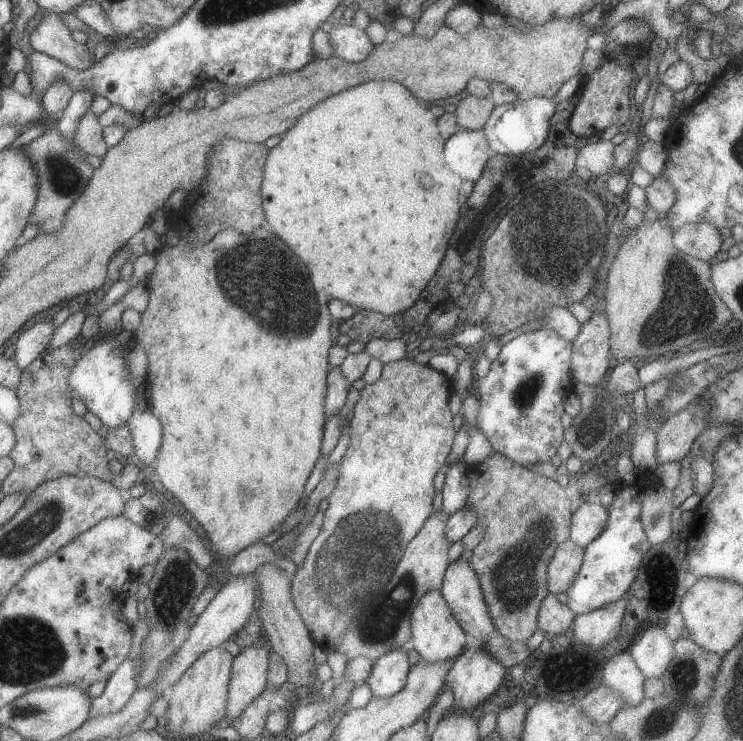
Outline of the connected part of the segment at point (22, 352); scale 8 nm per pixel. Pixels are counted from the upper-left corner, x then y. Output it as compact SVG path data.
M44 318L36 322L32 328L26 328L17 340L14 349L14 360L23 371L48 347L54 332L57 330L52 324L53 318Z

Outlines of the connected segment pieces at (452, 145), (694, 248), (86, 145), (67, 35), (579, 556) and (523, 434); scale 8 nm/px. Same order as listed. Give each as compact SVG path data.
M482 130L457 132L445 140L444 162L458 176L475 184L488 160L494 156Z
M687 223L674 230L677 250L702 261L712 261L721 250L722 236L709 223Z
M88 108L82 120L78 122L78 130L74 136L75 144L86 155L104 157L109 147L104 140L102 128L98 124L98 116Z
M44 13L44 20L36 26L32 34L29 35L31 47L33 51L44 53L60 62L64 62L66 66L76 70L90 69L90 66L95 64L94 54L92 54L92 47L89 44L79 44L72 37L72 31L62 20L62 15Z
M570 539L556 549L547 570L550 593L556 595L559 592L567 592L580 572L582 562L584 562L584 554L585 549L580 548L574 540Z
M542 328L541 330L534 330L534 332L525 332L520 336L514 338L508 344L502 346L500 355L496 360L491 362L490 372L484 377L479 378L478 386L476 386L476 395L480 402L480 410L478 410L478 422L476 422L476 428L482 432L488 438L492 449L495 452L506 455L510 460L521 464L522 466L535 465L540 462L546 463L551 462L552 457L558 452L558 448L563 441L563 431L565 428L562 425L562 416L565 414L564 402L566 399L575 392L575 386L571 378L571 357L572 357L572 344L573 342L568 342L558 336L558 332L554 332L549 328Z

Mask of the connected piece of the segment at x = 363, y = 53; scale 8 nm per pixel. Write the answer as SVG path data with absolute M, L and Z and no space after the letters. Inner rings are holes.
M349 20L342 23L334 22L328 32L328 38L334 50L333 56L350 63L362 62L374 48L365 30L360 30Z

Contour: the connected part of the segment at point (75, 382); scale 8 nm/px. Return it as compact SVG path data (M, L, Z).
M114 332L104 334L96 346L84 352L68 376L68 394L83 401L88 412L96 414L104 425L112 429L127 424L137 405L137 391L134 391L133 376L129 371L126 345L117 343L117 337Z

